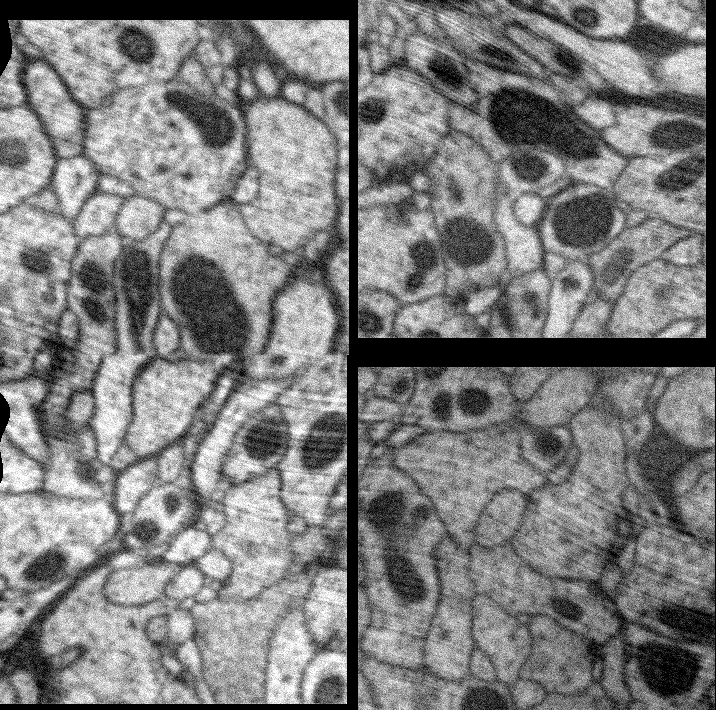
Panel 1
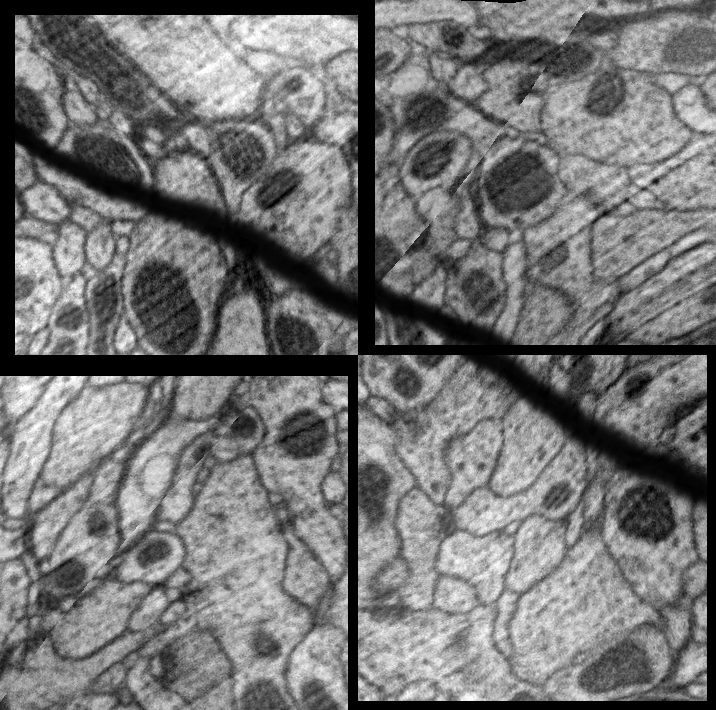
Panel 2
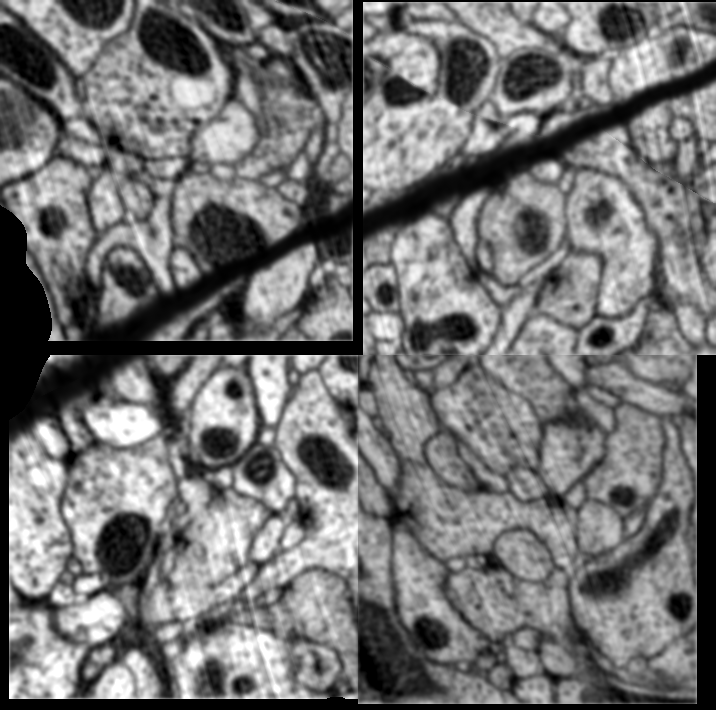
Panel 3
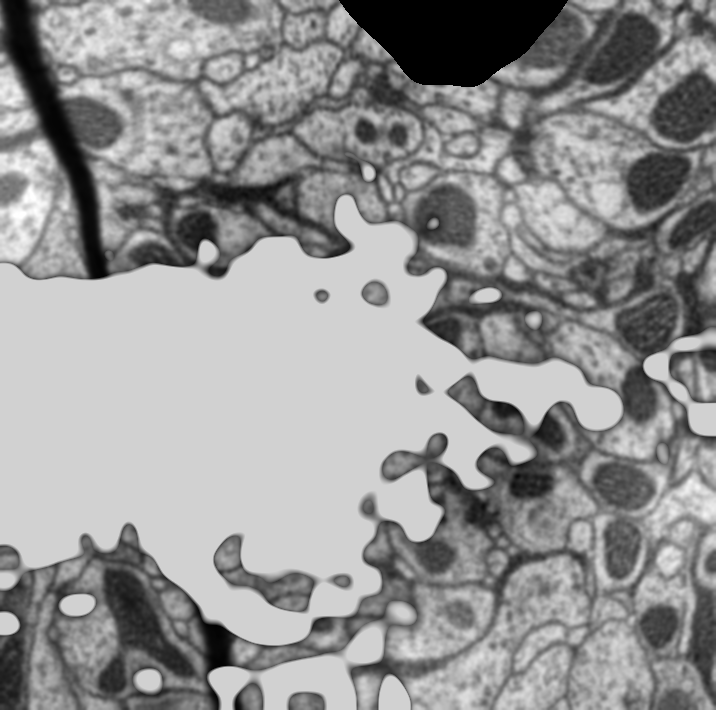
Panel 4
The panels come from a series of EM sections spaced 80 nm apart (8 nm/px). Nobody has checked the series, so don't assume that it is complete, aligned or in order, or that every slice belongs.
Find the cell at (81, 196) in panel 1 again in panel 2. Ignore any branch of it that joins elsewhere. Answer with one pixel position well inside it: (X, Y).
(45, 204)

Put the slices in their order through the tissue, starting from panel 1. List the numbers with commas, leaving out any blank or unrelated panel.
1, 2, 3, 4

